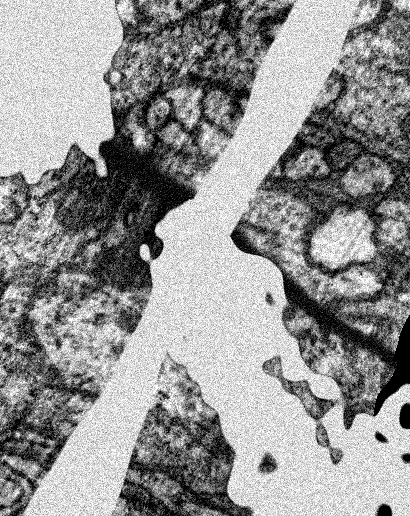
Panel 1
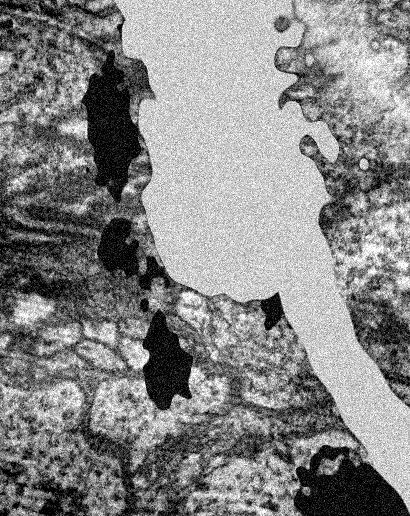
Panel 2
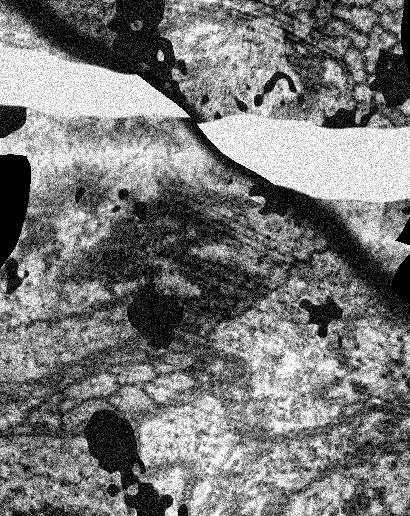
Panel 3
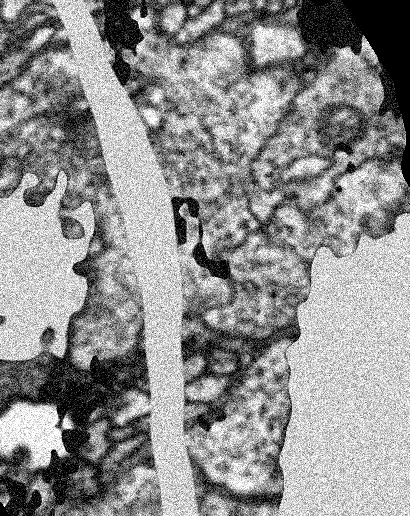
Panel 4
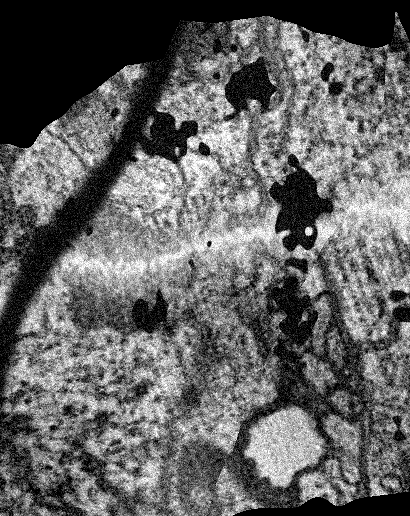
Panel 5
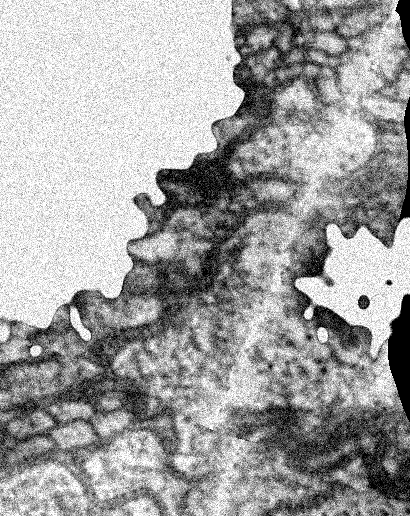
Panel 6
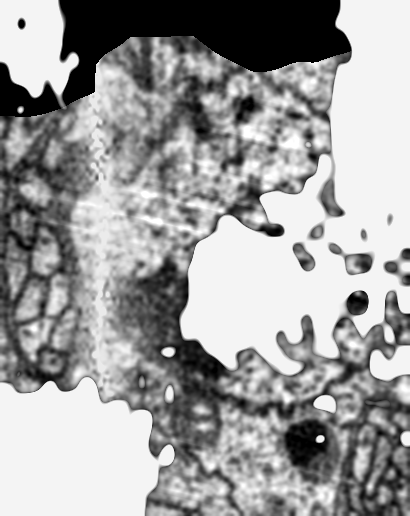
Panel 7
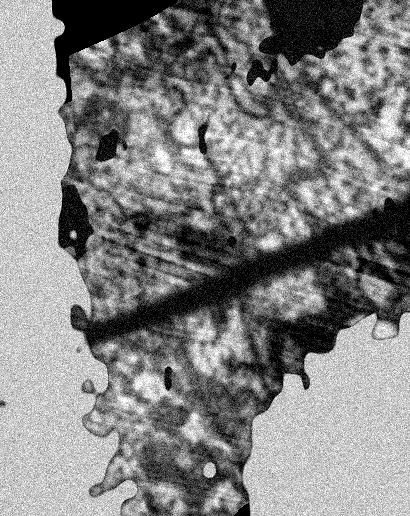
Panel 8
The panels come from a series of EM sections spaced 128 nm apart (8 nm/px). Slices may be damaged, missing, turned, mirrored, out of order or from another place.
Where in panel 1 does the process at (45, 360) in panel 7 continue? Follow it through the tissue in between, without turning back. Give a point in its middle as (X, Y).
(156, 109)

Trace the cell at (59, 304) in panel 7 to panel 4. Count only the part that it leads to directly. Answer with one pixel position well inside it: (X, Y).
(137, 404)

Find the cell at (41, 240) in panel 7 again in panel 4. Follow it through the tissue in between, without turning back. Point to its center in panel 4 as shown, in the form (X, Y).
(94, 444)

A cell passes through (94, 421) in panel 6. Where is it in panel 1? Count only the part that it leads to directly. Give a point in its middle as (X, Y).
(188, 100)

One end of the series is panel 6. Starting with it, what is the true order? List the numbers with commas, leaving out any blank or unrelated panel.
6, 3, 2, 4, 8, 5, 1, 7

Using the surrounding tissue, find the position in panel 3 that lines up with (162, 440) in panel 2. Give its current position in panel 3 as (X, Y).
(214, 479)

